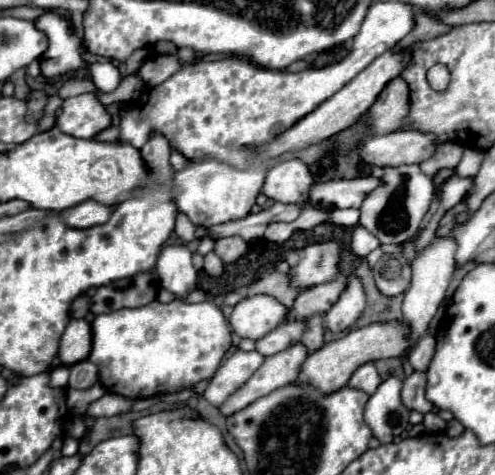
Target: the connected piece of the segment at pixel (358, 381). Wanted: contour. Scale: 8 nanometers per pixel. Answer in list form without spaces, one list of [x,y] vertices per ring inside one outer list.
[[[367,362],[367,364],[361,364],[353,376],[349,378],[347,382],[351,388],[357,388],[357,390],[363,390],[365,394],[373,394],[377,390],[377,386],[381,384],[381,376],[375,368],[373,362]]]

